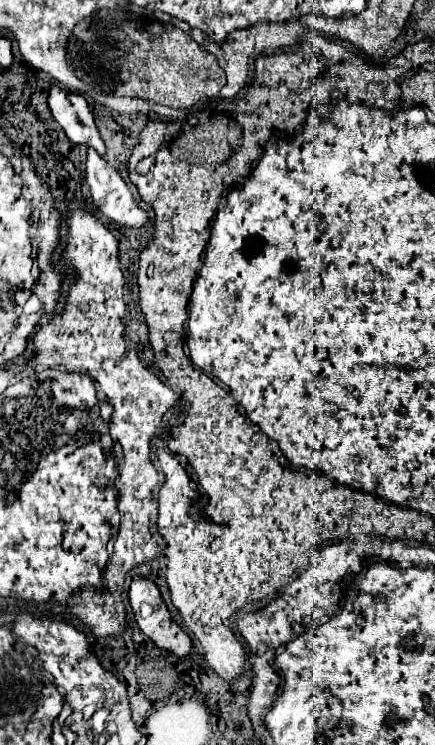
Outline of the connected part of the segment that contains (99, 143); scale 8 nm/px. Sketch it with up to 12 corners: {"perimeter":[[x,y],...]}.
{"perimeter":[[52,86],[48,106],[74,144],[104,156],[94,114],[80,94]]}

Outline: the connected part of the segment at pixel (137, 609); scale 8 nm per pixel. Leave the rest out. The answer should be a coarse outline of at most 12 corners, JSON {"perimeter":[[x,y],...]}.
{"perimeter":[[134,576],[130,606],[140,630],[180,658],[190,636],[172,620],[158,586]]}

